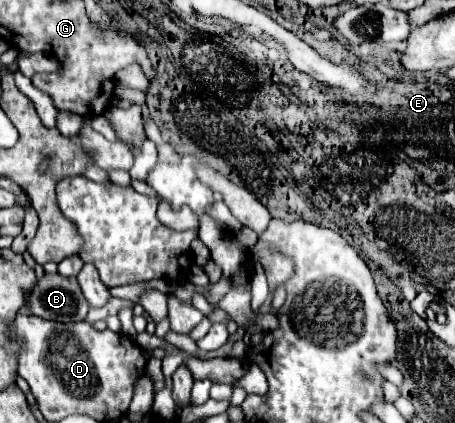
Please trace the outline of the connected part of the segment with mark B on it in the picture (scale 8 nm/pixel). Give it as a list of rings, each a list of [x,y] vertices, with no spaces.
[[[46,274],[36,280],[28,302],[30,312],[44,320],[78,322],[88,314],[88,300],[84,298],[74,276],[64,278],[60,274]]]

